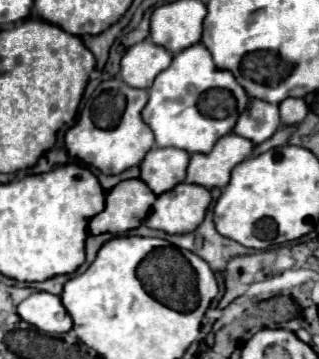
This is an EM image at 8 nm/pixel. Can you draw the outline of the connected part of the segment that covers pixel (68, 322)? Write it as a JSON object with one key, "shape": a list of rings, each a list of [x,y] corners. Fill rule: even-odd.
{"shape":[[[33,292],[17,306],[17,312],[25,322],[37,326],[43,332],[63,334],[73,326],[71,316],[61,304],[61,298],[49,292]]]}

